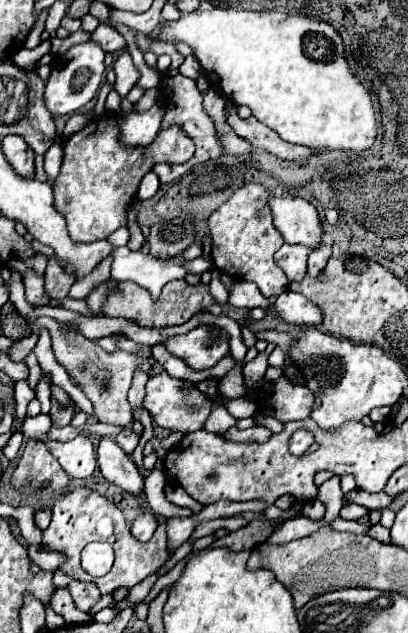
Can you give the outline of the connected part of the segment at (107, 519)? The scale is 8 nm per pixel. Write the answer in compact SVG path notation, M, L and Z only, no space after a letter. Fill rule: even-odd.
M80 486L74 490L68 490L66 494L62 494L60 498L54 500L52 504L52 522L46 530L42 530L42 548L44 550L54 550L66 556L66 560L58 566L58 570L62 570L64 574L80 580L80 582L92 582L98 586L100 594L112 594L118 588L126 588L130 590L132 586L136 586L138 582L142 582L146 576L154 574L172 554L168 550L168 538L164 536L164 522L160 522L158 530L154 532L150 542L136 542L134 536L130 534L130 528L124 522L122 512L102 494ZM74 506L74 510L72 510ZM166 540L166 546L164 546ZM88 542L110 542L114 548L114 566L112 570L102 576L102 578L92 578L88 572L82 570L80 566L80 552Z

